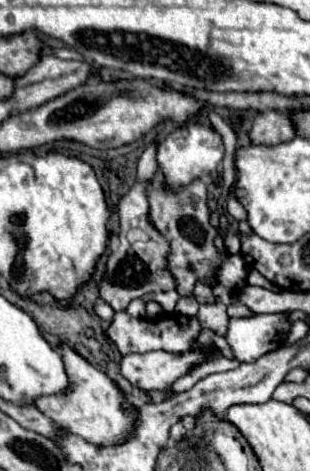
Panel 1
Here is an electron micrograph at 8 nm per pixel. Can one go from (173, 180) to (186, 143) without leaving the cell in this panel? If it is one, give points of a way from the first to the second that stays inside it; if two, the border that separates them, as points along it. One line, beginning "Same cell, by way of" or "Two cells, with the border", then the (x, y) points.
Same cell, by way of (179, 161)

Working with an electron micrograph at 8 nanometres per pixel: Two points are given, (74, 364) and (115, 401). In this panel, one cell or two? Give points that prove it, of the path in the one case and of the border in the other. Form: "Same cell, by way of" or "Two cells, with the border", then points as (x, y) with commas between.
Same cell, by way of (114, 395)

